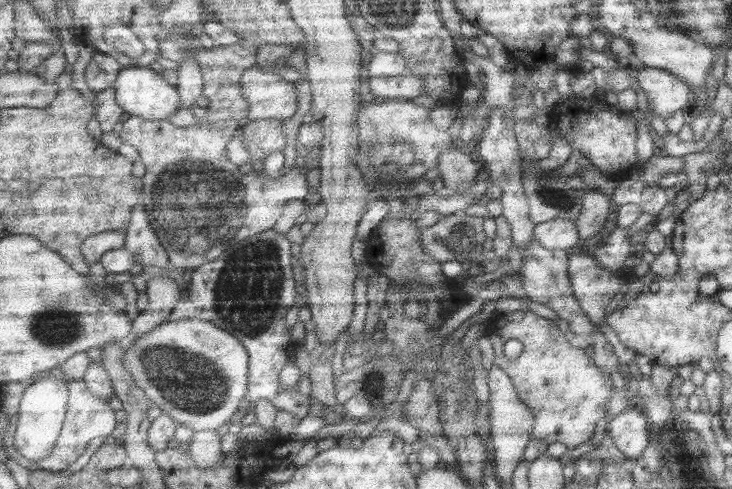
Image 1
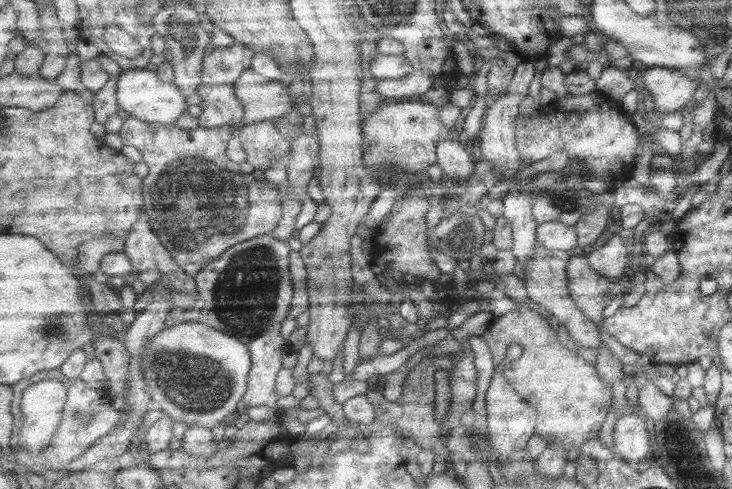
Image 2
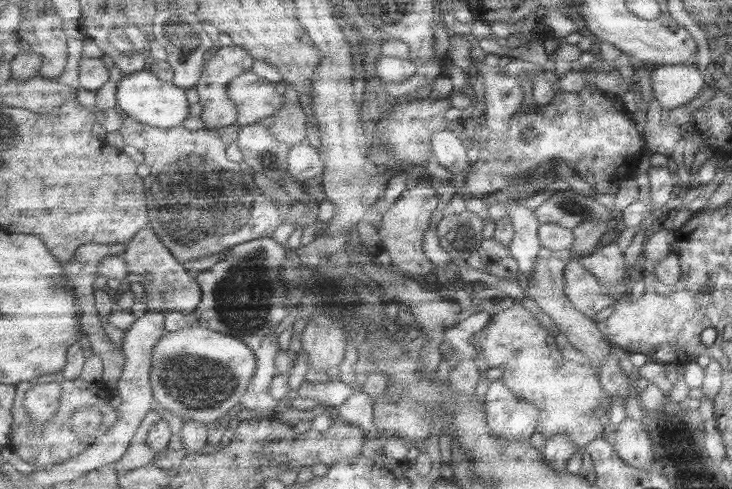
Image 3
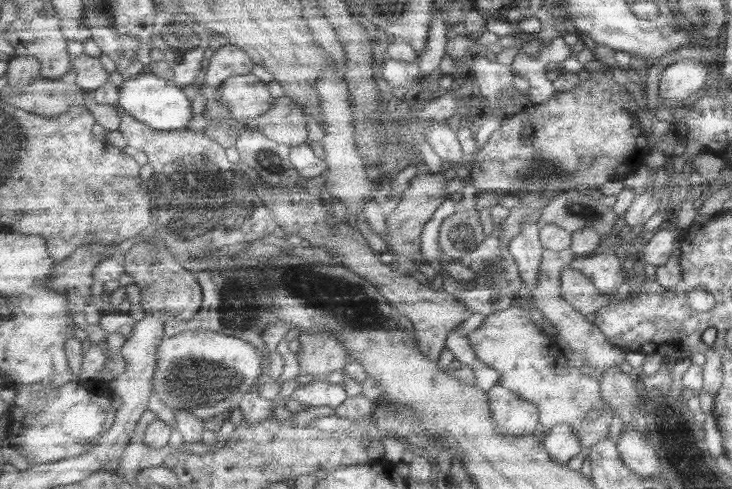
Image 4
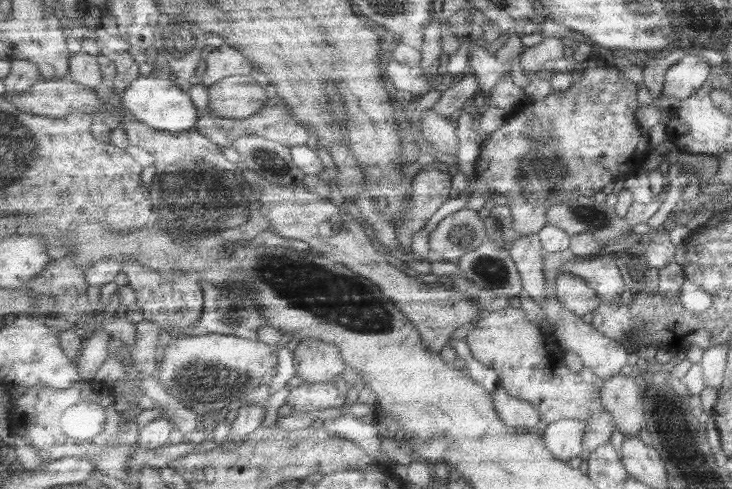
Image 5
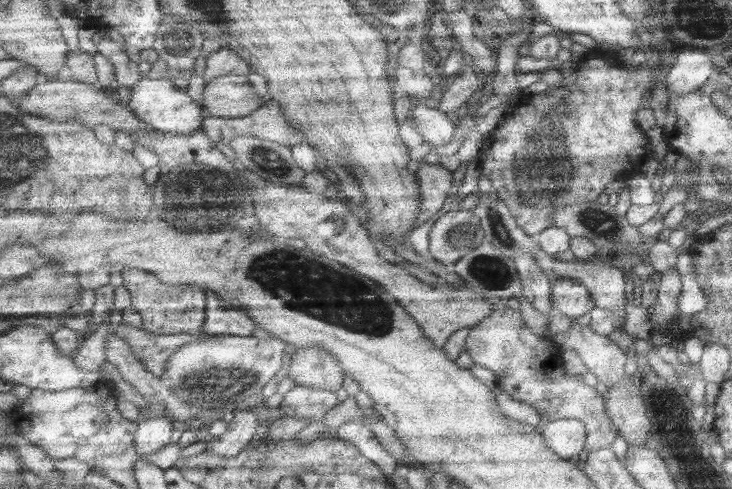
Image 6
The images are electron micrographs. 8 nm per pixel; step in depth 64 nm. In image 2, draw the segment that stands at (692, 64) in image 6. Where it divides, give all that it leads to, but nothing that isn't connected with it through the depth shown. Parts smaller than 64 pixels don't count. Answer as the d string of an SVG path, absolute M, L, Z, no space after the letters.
M643 68L641 82L655 102L657 114L667 116L689 104L689 98L697 88L699 78L693 80L691 76L669 68Z

